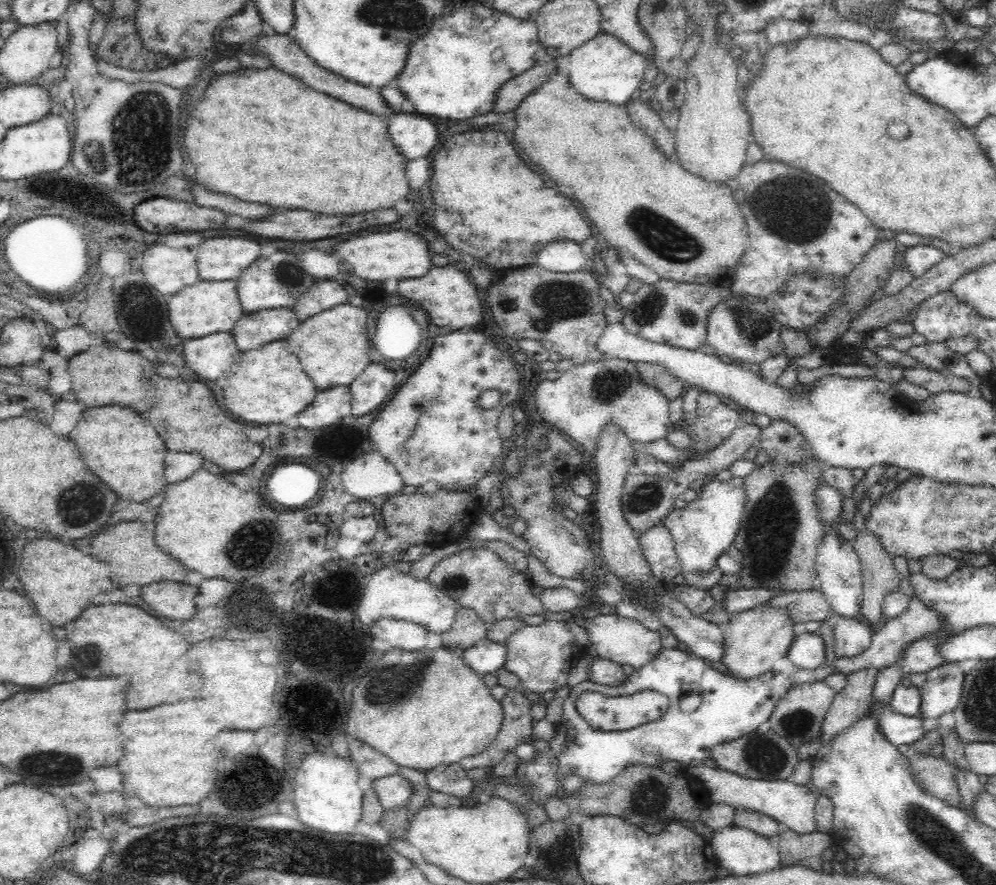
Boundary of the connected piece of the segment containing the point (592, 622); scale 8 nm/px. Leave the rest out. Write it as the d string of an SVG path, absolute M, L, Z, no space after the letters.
M617 612L615 614L596 613L592 618L577 618L576 622L588 632L587 635L592 644L591 651L600 658L612 660L619 665L629 664L635 669L642 668L661 650L660 633L648 630L638 620L622 618Z

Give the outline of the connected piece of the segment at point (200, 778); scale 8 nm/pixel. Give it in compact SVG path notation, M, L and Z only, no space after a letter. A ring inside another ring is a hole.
M184 700L150 710L128 710L120 722L126 736L124 756L118 760L118 772L128 796L138 796L152 806L182 806L196 804L214 788L218 776L214 760L214 740L218 726L210 720L200 700Z

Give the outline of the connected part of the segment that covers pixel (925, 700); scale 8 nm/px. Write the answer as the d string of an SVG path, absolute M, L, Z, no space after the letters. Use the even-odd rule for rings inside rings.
M946 662L926 673L925 683L919 687L921 706L919 714L940 718L958 706L968 665Z

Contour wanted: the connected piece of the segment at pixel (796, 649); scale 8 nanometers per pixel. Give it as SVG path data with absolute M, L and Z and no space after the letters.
M802 632L794 636L787 657L800 669L816 669L825 661L824 639L818 632Z

